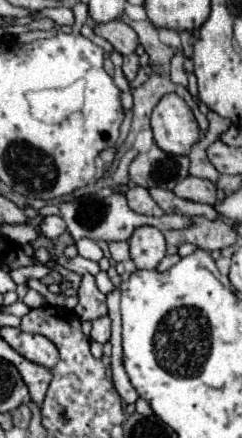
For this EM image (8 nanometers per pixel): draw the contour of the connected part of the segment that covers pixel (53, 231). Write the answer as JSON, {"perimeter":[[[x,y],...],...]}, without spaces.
{"perimeter":[[[46,216],[44,222],[40,224],[40,232],[50,238],[50,240],[56,240],[60,234],[66,232],[66,224],[60,216]]]}

